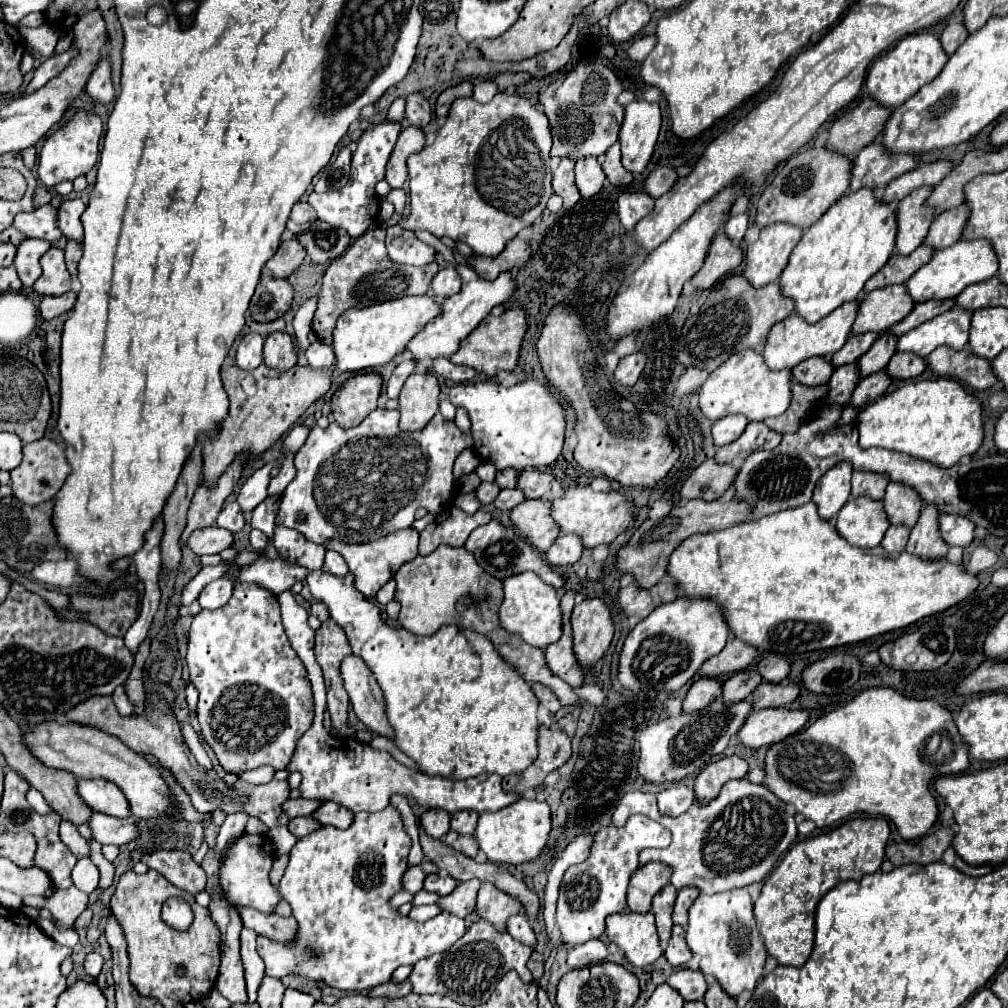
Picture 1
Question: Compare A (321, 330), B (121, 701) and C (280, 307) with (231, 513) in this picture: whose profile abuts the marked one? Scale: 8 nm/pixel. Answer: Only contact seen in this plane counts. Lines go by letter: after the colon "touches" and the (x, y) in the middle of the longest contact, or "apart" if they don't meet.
A: apart
B: apart
C: apart

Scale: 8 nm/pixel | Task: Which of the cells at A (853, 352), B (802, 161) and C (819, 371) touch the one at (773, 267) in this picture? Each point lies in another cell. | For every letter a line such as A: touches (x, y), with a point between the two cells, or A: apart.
A: apart
B: touches (783, 222)
C: apart

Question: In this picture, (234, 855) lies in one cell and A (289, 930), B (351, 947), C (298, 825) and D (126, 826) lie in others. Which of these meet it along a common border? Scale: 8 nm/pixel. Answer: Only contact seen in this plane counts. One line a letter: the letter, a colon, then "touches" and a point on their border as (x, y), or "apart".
A: touches (255, 908)
B: touches (279, 892)
C: apart
D: apart

